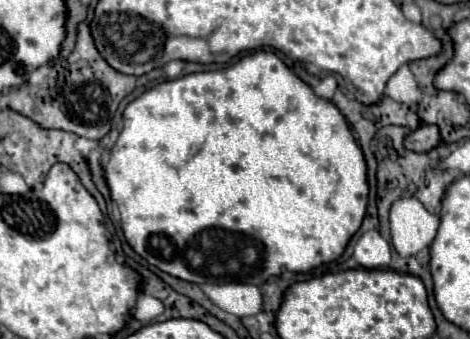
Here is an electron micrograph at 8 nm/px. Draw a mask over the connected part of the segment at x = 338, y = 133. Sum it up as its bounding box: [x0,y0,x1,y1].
[104,50,368,284]

